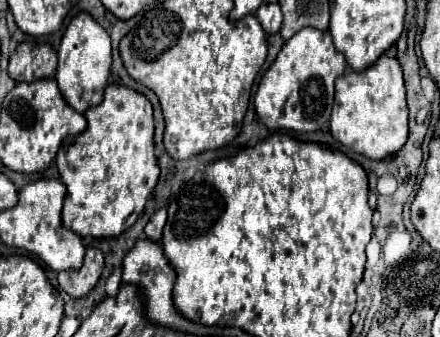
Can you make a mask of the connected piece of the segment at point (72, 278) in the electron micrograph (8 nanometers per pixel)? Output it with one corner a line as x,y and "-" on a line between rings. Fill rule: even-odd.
88,248
84,256
84,266
78,270
58,272
58,284
72,298
84,298
98,282
104,268
104,256
96,248

